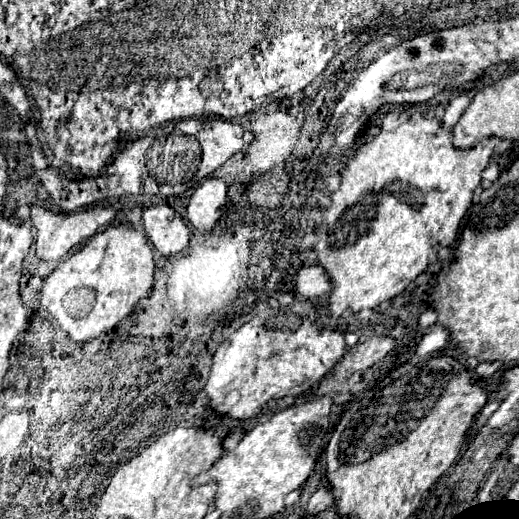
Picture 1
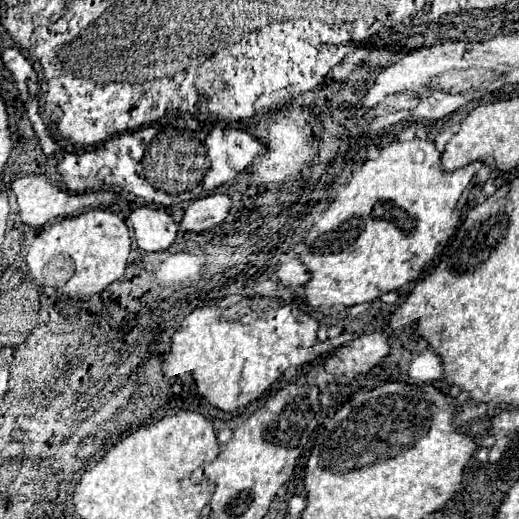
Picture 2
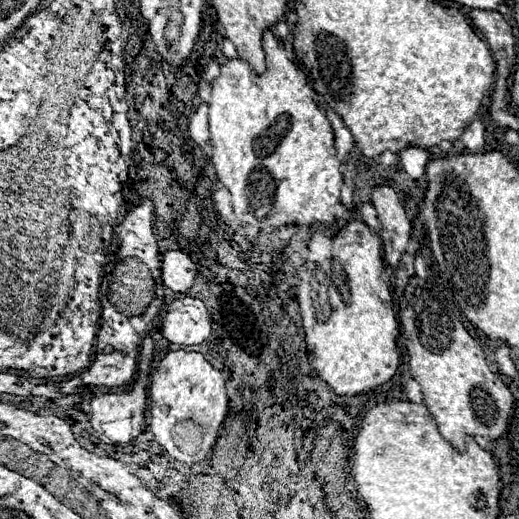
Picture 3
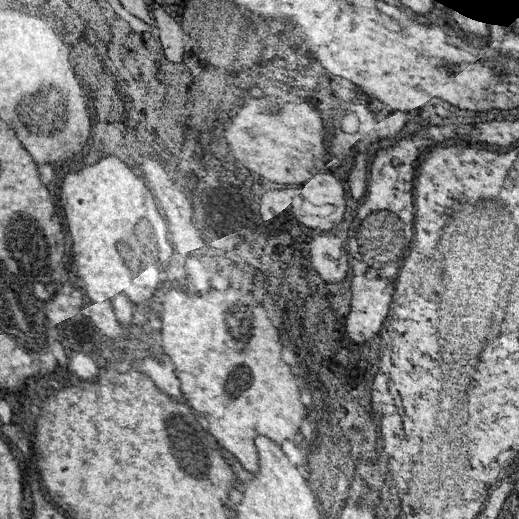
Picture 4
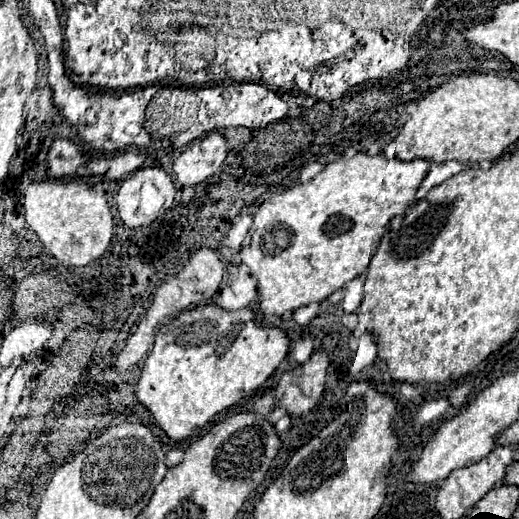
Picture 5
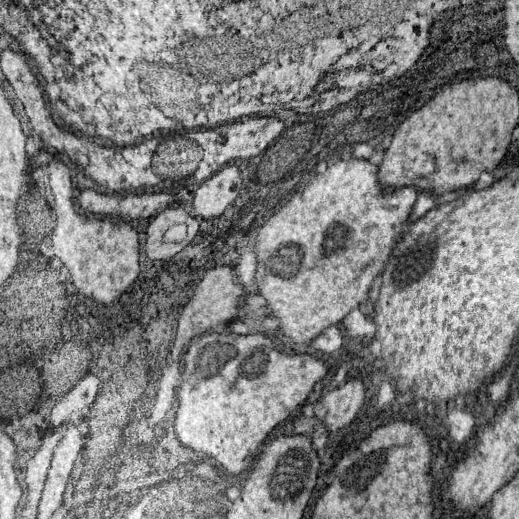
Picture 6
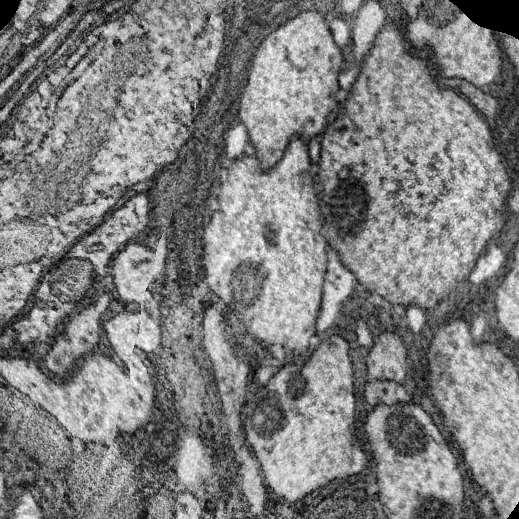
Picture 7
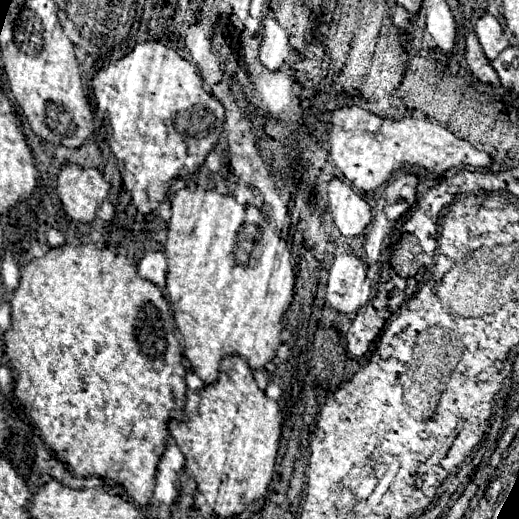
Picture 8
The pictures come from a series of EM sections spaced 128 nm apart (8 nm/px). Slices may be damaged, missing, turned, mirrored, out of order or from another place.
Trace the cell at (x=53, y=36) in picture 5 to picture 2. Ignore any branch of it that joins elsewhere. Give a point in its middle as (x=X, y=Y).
(x=20, y=67)

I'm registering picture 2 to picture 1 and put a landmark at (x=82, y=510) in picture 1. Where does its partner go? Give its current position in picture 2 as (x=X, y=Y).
(x=88, y=475)

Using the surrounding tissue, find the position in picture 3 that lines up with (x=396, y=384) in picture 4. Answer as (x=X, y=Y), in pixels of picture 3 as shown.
(x=117, y=132)

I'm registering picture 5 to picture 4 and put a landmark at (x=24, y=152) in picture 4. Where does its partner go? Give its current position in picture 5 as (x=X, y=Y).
(x=168, y=474)

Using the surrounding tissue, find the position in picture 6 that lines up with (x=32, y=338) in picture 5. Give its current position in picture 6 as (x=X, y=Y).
(x=77, y=403)

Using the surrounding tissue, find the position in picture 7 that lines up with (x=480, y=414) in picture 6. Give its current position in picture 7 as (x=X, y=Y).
(x=507, y=232)

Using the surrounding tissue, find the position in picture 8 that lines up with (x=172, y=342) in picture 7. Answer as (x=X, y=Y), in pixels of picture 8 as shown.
(x=312, y=192)

